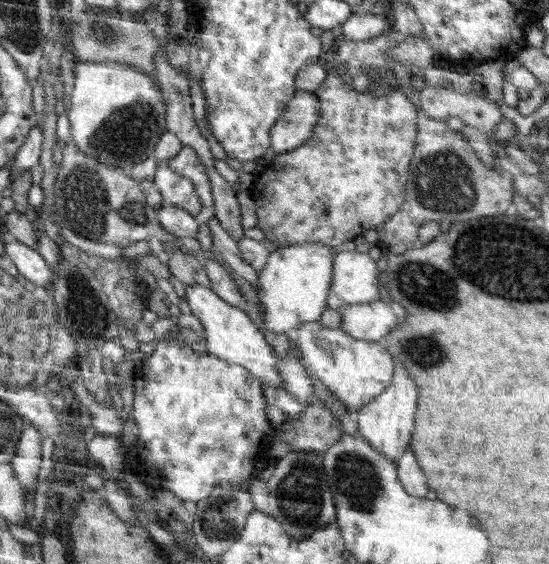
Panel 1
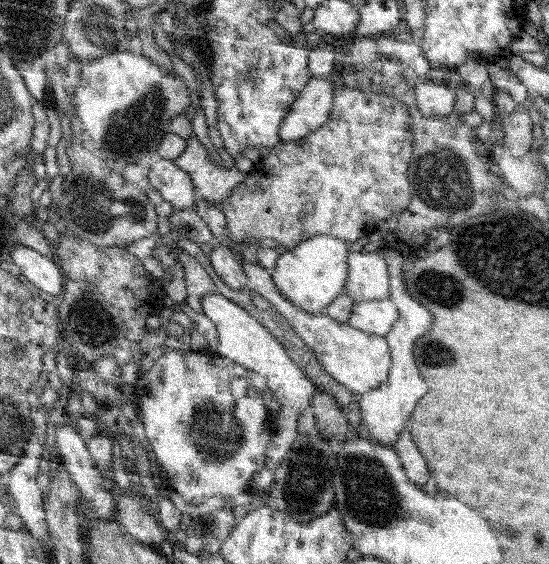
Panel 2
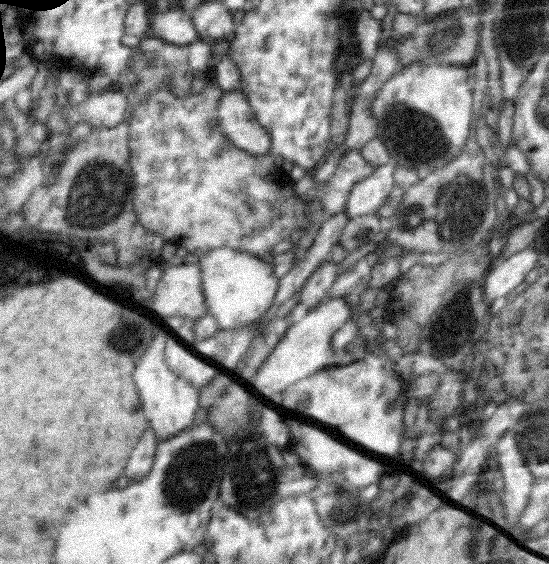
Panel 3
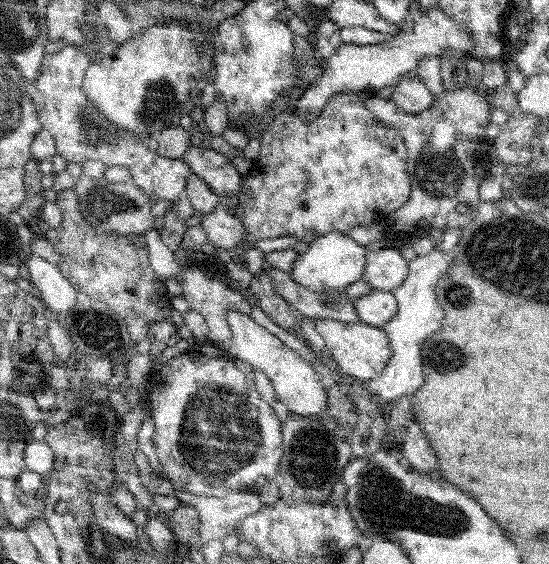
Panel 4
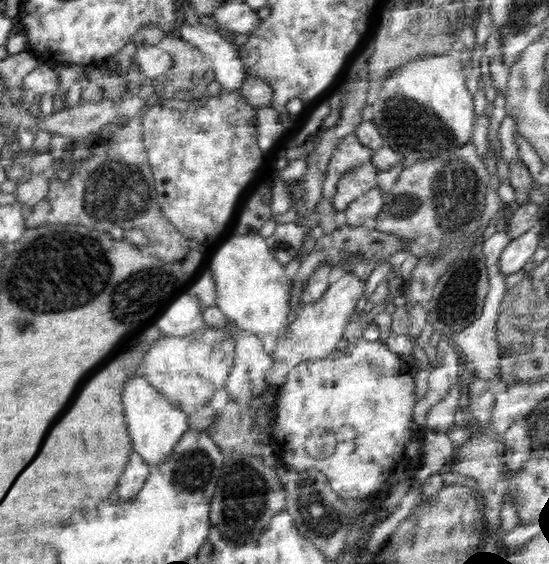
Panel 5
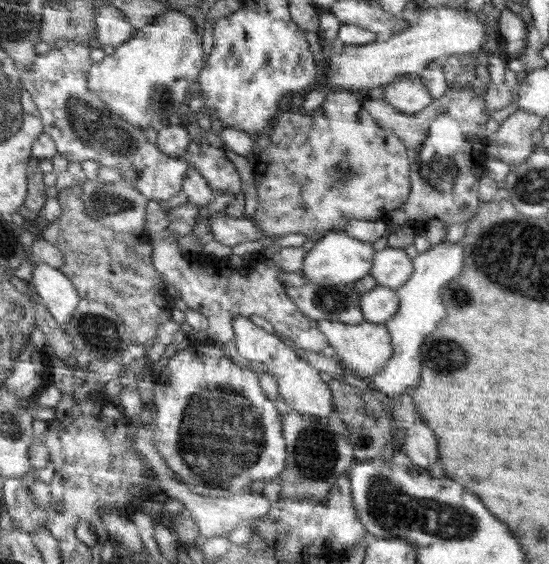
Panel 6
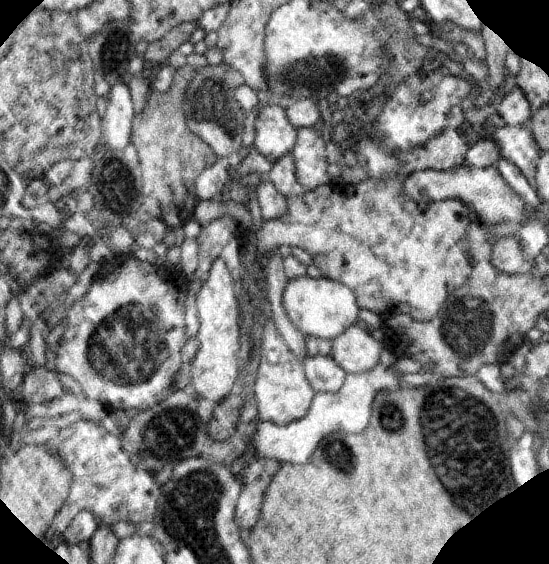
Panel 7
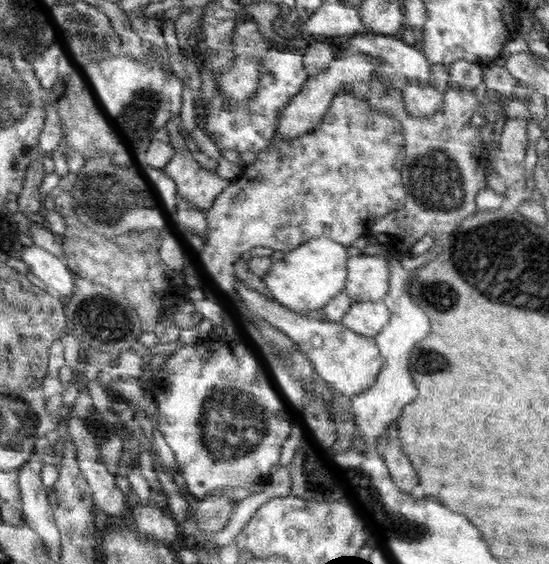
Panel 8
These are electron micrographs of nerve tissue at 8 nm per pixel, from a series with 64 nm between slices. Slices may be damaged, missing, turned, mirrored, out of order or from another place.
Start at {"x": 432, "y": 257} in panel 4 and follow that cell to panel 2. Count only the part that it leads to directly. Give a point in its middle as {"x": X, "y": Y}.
{"x": 386, "y": 411}

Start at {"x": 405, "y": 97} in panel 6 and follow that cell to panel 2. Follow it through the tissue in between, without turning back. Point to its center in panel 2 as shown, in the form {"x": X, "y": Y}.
{"x": 433, "y": 99}

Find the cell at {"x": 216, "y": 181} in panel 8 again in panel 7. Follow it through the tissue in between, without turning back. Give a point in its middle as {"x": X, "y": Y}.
{"x": 310, "y": 149}

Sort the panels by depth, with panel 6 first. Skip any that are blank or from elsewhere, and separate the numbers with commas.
6, 4, 7, 8, 2, 3, 1, 5

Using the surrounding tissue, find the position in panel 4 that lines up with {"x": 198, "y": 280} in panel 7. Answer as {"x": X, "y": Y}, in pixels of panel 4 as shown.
{"x": 220, "y": 336}

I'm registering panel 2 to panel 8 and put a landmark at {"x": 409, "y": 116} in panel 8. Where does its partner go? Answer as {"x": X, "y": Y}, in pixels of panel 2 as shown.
{"x": 414, "y": 113}

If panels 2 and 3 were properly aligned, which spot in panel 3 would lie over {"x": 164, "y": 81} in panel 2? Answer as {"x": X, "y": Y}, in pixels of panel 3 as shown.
{"x": 381, "y": 87}

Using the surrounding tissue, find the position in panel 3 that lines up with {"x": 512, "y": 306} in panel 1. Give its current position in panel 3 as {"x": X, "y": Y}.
{"x": 46, "y": 288}

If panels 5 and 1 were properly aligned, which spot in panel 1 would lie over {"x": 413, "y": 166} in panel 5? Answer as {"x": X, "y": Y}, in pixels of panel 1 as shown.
{"x": 123, "y": 175}

